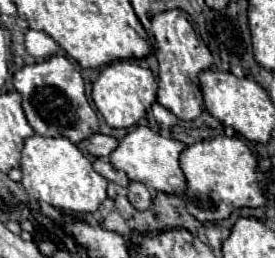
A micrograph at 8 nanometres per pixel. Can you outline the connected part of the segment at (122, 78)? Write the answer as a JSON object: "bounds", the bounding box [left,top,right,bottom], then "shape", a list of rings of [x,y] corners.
{"bounds":[92,60,156,128],"shape":[[[120,60],[108,64],[92,86],[92,100],[110,128],[130,128],[146,116],[146,110],[156,100],[156,80],[148,68]]]}

